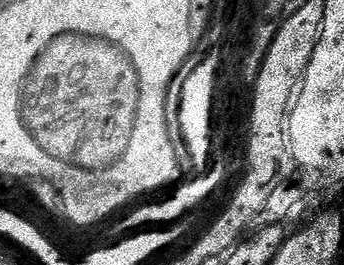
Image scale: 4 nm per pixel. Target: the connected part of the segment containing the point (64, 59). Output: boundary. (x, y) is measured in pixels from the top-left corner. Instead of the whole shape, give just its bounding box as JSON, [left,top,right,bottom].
[16,29,146,171]

